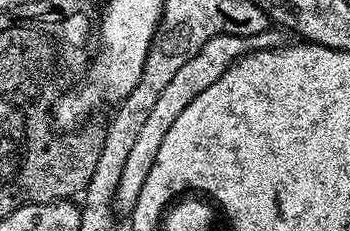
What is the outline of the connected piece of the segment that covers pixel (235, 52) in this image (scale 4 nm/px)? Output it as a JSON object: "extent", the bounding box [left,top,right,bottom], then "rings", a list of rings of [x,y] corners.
{"extent":[115,29,286,213],"rings":[[[269,29],[257,35],[214,37],[194,57],[190,57],[190,61],[186,61],[186,65],[182,65],[182,69],[178,69],[178,73],[174,73],[170,85],[166,85],[166,89],[162,91],[157,104],[154,105],[154,110],[146,117],[141,134],[133,146],[130,157],[126,159],[126,169],[122,169],[122,181],[116,190],[115,201],[115,206],[121,212],[124,210],[124,213],[131,213],[134,209],[134,205],[138,201],[138,193],[142,193],[142,184],[146,182],[146,176],[150,173],[154,161],[158,161],[158,148],[161,147],[166,133],[170,133],[170,125],[174,125],[174,121],[178,121],[182,109],[186,109],[186,105],[190,105],[190,101],[194,101],[194,97],[198,97],[198,93],[206,93],[206,89],[210,89],[210,85],[214,85],[214,81],[218,81],[218,77],[222,77],[222,73],[226,73],[226,69],[230,69],[243,55],[248,55],[251,51],[268,51],[272,47],[285,46],[286,39],[279,35],[279,33],[281,34],[279,30],[276,30],[277,32],[275,30]]]}

